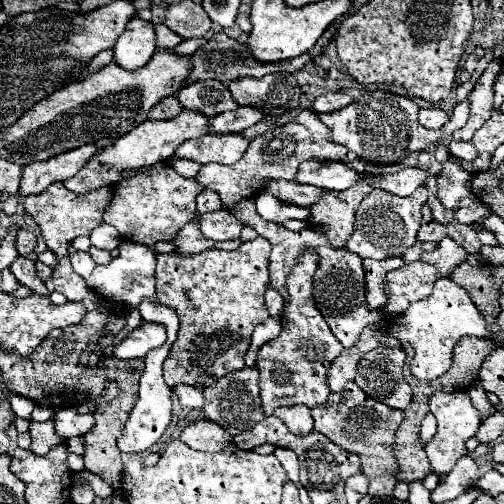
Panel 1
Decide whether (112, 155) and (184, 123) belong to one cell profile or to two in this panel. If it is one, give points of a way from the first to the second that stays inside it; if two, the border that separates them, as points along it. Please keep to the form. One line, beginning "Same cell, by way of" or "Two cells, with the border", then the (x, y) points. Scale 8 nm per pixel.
Same cell, by way of (149, 145)

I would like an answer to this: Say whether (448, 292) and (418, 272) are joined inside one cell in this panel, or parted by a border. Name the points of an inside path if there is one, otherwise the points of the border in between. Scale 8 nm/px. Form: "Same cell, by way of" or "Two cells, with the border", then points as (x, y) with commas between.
Two cells, with the border (387, 316), (403, 313), (407, 308), (411, 307), (411, 304), (430, 296), (433, 293), (435, 282), (442, 277)

